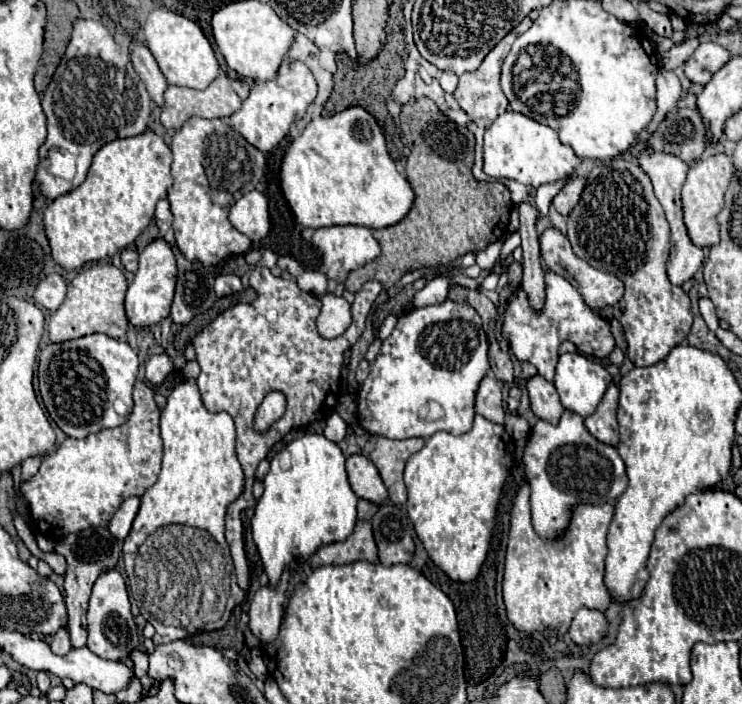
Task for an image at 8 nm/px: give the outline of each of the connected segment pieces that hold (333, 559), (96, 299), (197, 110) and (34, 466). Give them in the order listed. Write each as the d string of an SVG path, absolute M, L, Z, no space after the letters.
M358 521L354 527L354 533L340 543L330 543L318 549L316 553L320 557L320 565L344 565L354 561L378 561L378 549L372 535L370 521Z
M92 265L80 275L72 279L68 285L68 295L58 311L52 313L48 321L48 337L52 343L62 343L70 339L78 339L92 333L104 333L114 339L124 339L128 329L128 319L124 313L124 295L128 283L120 269L114 265Z
M220 73L204 91L196 91L196 89L188 89L188 87L168 87L164 91L164 105L160 111L160 123L166 129L180 129L182 123L192 115L198 115L204 119L214 119L214 117L226 119L234 111L238 111L240 105L242 105L242 101L230 87L230 79L224 73Z
M34 457L34 459L26 459L24 463L22 463L22 477L20 477L20 481L30 481L32 477L34 477L34 473L38 473L38 467L40 467L40 463L42 463L42 459L44 457Z

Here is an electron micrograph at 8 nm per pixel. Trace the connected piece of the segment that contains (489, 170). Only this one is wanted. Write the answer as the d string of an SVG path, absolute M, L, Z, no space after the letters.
M504 111L484 133L484 173L490 177L514 179L518 183L540 187L542 183L554 183L576 171L580 159L570 145L564 145L558 139L558 133L548 125L536 123L534 119L516 113Z

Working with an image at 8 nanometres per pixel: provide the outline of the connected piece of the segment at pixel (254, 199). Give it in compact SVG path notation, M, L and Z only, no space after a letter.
M250 191L230 209L230 223L250 241L260 241L270 231L268 201L262 193Z

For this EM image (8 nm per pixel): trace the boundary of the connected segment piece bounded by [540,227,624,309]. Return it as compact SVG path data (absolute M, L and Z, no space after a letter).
M550 227L550 229L546 229L546 231L542 233L540 245L542 245L542 257L544 257L546 265L548 265L554 273L558 273L558 275L566 277L568 281L572 281L572 283L578 287L578 291L582 293L586 305L590 305L592 309L600 309L600 307L604 307L604 305L616 305L616 303L622 299L622 295L624 295L624 283L622 283L616 275L598 271L598 269L594 269L590 263L586 263L584 259L576 257L574 251L572 251L572 247L570 247L568 237L562 235L556 227Z

